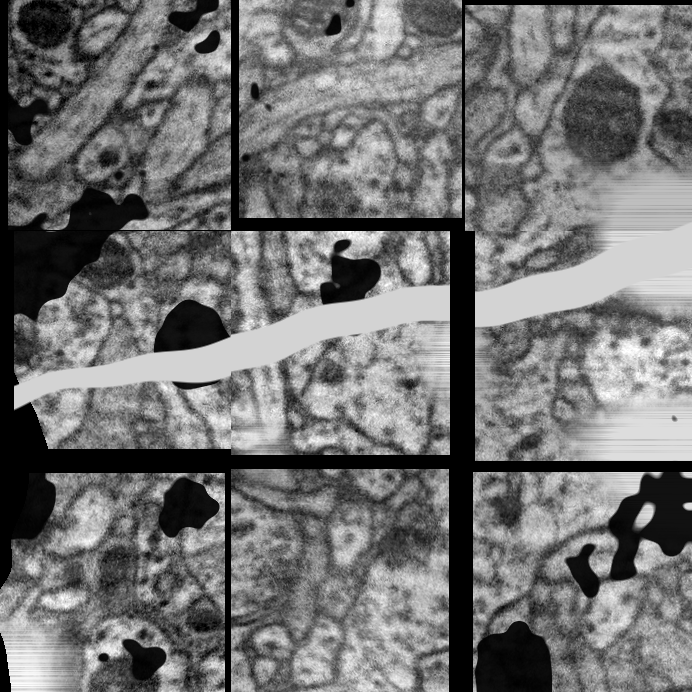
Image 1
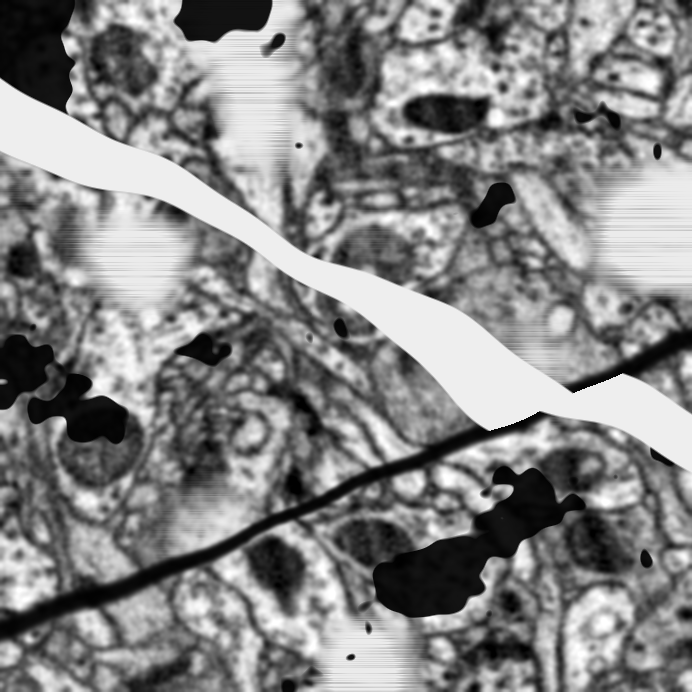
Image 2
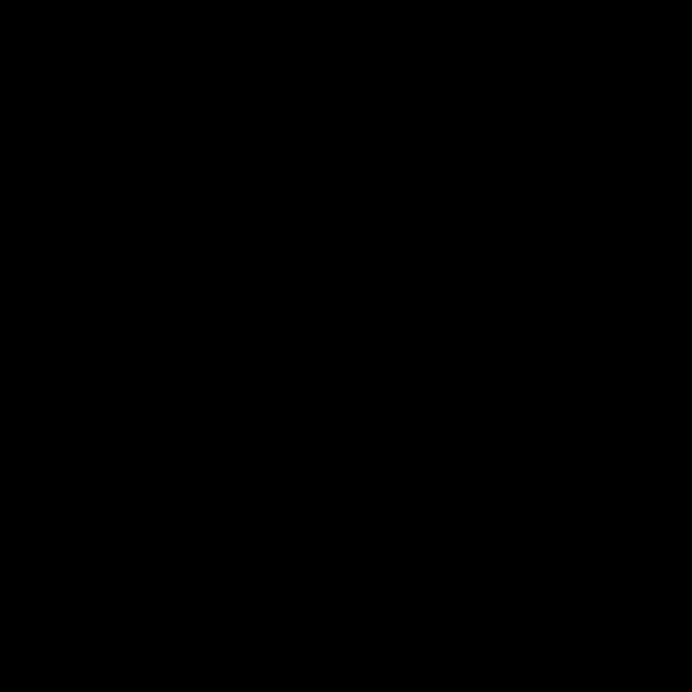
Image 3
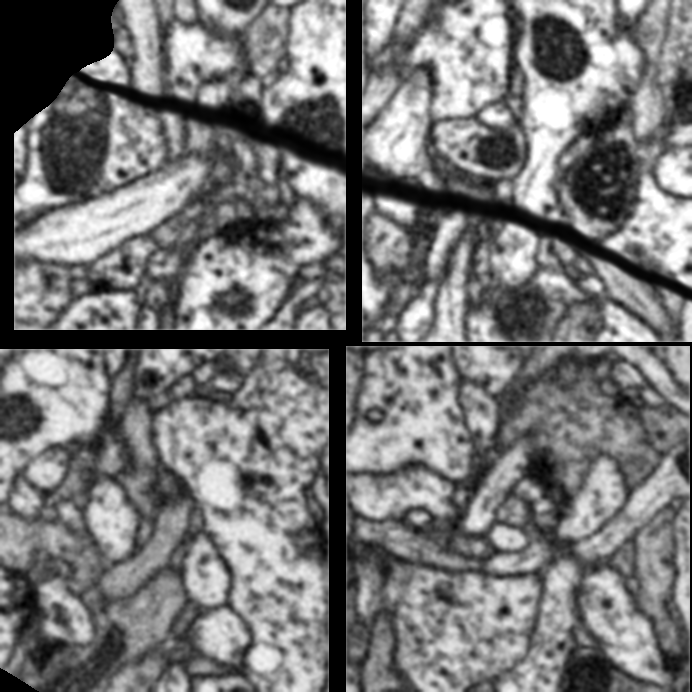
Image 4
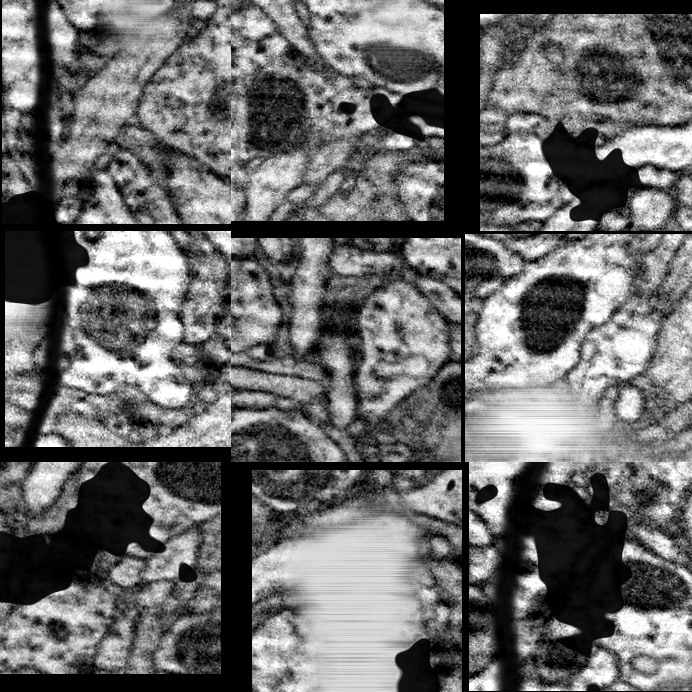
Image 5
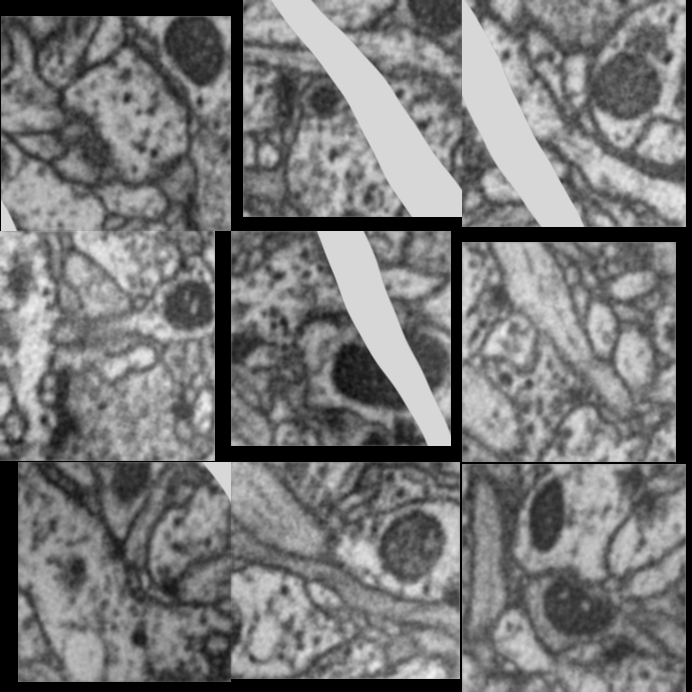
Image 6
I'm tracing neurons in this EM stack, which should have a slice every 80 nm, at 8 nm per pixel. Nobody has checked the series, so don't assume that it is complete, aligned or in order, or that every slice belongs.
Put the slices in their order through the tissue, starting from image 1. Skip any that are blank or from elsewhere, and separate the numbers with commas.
1, 4, 6, 2, 5

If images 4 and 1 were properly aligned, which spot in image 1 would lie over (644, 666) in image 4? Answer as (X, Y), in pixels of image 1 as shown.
(72, 532)

